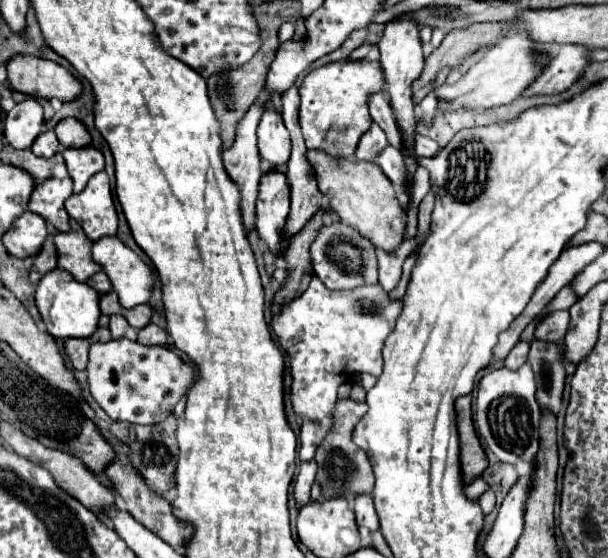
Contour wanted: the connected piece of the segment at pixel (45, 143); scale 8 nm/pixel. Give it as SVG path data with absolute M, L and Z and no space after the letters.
M43 132L43 134L39 134L39 138L35 138L35 142L33 142L33 146L31 146L31 152L35 154L35 156L43 156L43 158L49 158L49 156L53 156L55 152L59 152L61 150L61 146L59 146L59 142L57 142L57 136L55 136L55 132Z

